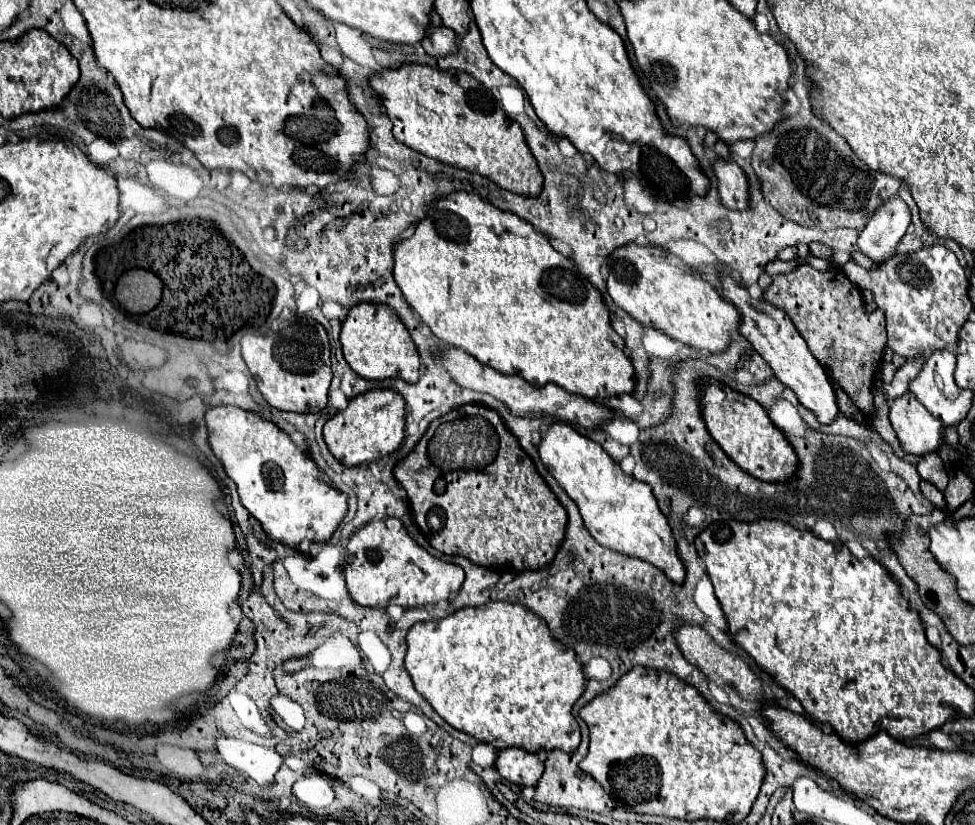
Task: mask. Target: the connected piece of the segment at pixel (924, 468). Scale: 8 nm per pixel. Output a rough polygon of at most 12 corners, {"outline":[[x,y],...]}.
{"outline":[[936,453],[922,457],[918,473],[944,491],[948,473]]}

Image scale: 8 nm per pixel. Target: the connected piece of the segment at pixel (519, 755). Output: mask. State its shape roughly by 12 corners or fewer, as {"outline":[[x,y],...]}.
{"outline":[[518,747],[498,751],[496,769],[520,787],[542,777],[544,763]]}

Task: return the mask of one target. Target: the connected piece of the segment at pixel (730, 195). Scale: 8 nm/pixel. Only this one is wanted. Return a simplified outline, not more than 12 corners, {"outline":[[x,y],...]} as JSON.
{"outline":[[716,159],[720,203],[726,209],[748,207],[744,171]]}

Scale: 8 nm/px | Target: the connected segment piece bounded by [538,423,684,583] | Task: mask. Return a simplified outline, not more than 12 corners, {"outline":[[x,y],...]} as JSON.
{"outline":[[566,423],[538,455],[602,547],[684,581],[646,483]]}

